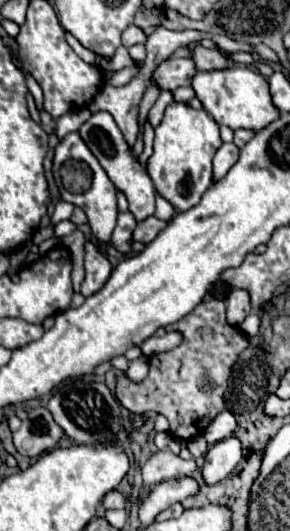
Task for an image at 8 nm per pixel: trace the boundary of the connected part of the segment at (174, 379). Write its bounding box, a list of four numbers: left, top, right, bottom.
[115,297,247,439]

